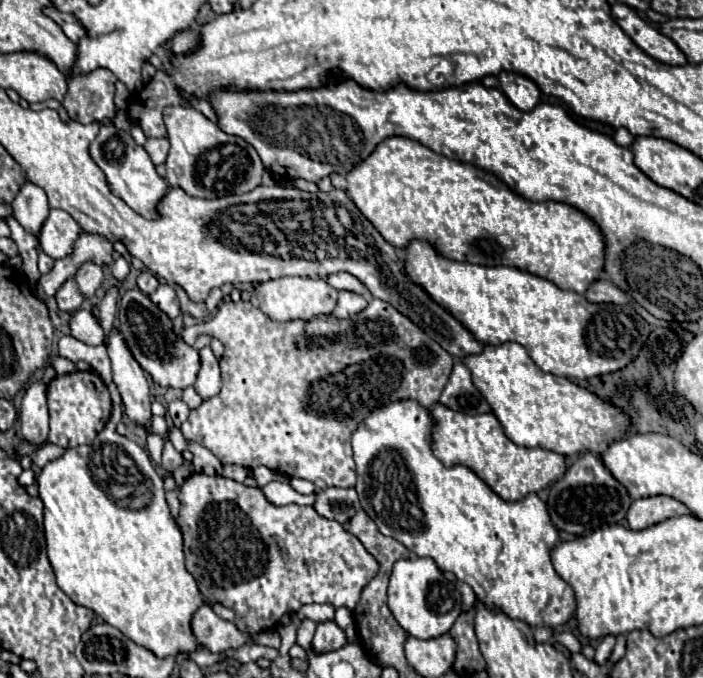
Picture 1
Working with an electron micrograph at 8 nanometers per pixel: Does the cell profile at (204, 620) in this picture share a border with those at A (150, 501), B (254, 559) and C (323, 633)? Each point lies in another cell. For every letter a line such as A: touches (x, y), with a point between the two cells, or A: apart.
A: touches (192, 629)
B: touches (248, 633)
C: apart

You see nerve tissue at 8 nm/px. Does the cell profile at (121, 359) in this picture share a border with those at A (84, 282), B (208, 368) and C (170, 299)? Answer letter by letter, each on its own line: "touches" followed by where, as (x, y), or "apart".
A: apart
B: apart
C: apart

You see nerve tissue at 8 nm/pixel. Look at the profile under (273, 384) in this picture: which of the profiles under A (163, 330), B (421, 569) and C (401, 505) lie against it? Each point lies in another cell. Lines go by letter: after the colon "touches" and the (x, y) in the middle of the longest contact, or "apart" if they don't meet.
A: touches (182, 339)
B: apart
C: touches (366, 417)

